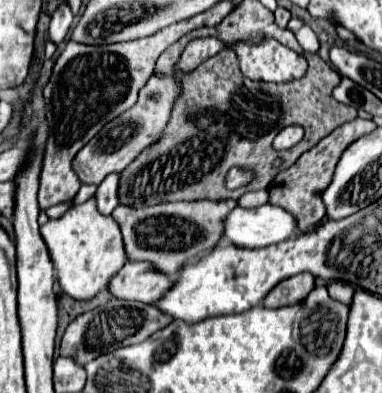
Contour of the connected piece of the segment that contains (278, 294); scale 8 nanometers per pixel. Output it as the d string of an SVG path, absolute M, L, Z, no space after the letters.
M307 272L297 274L293 278L287 278L283 282L279 282L279 286L275 286L267 298L263 300L263 306L267 308L281 308L281 306L291 306L291 304L299 304L303 298L307 298L307 294L315 288L315 278Z

